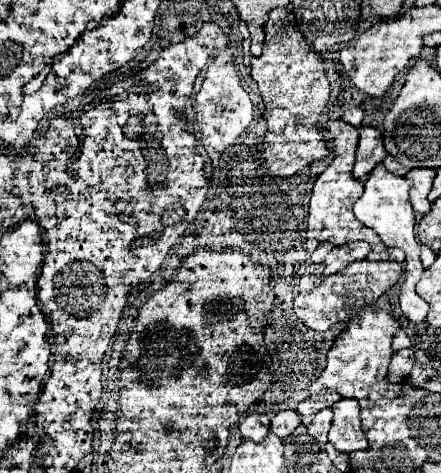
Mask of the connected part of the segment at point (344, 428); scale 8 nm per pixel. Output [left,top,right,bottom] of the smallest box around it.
[328,399,366,453]

